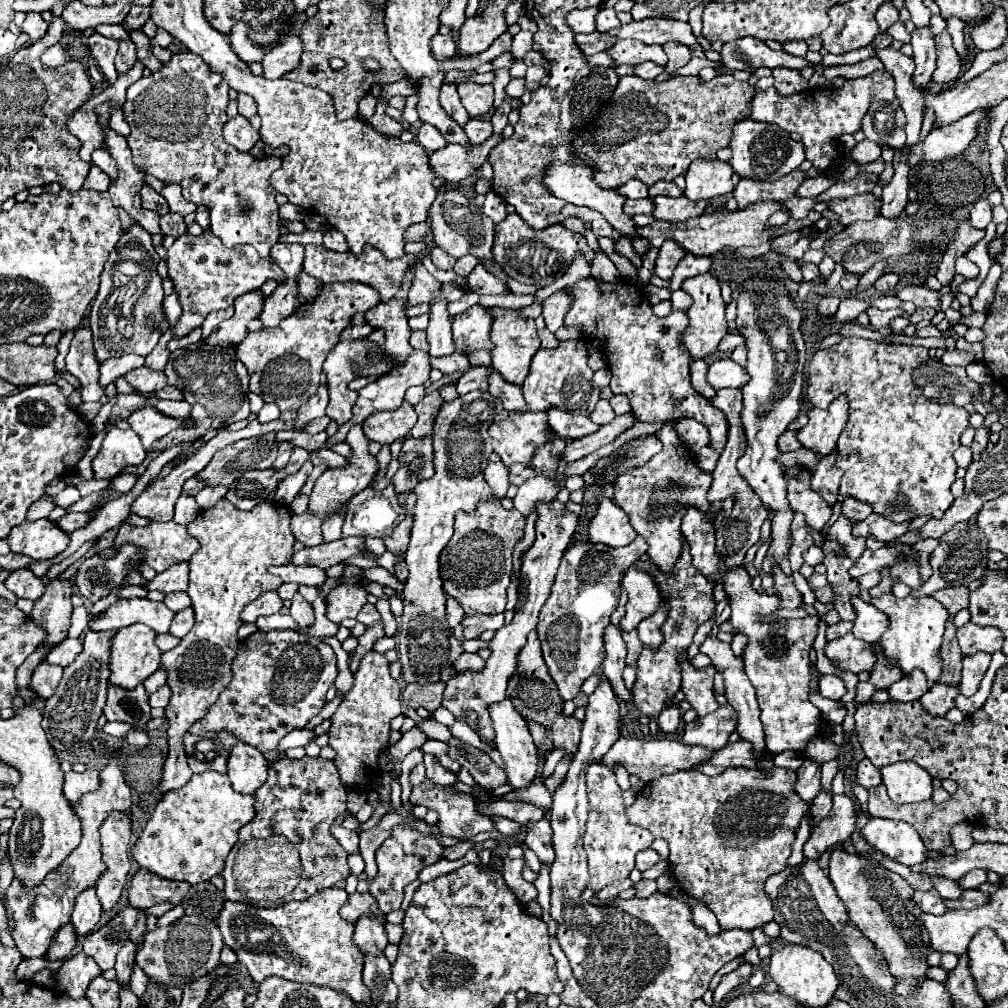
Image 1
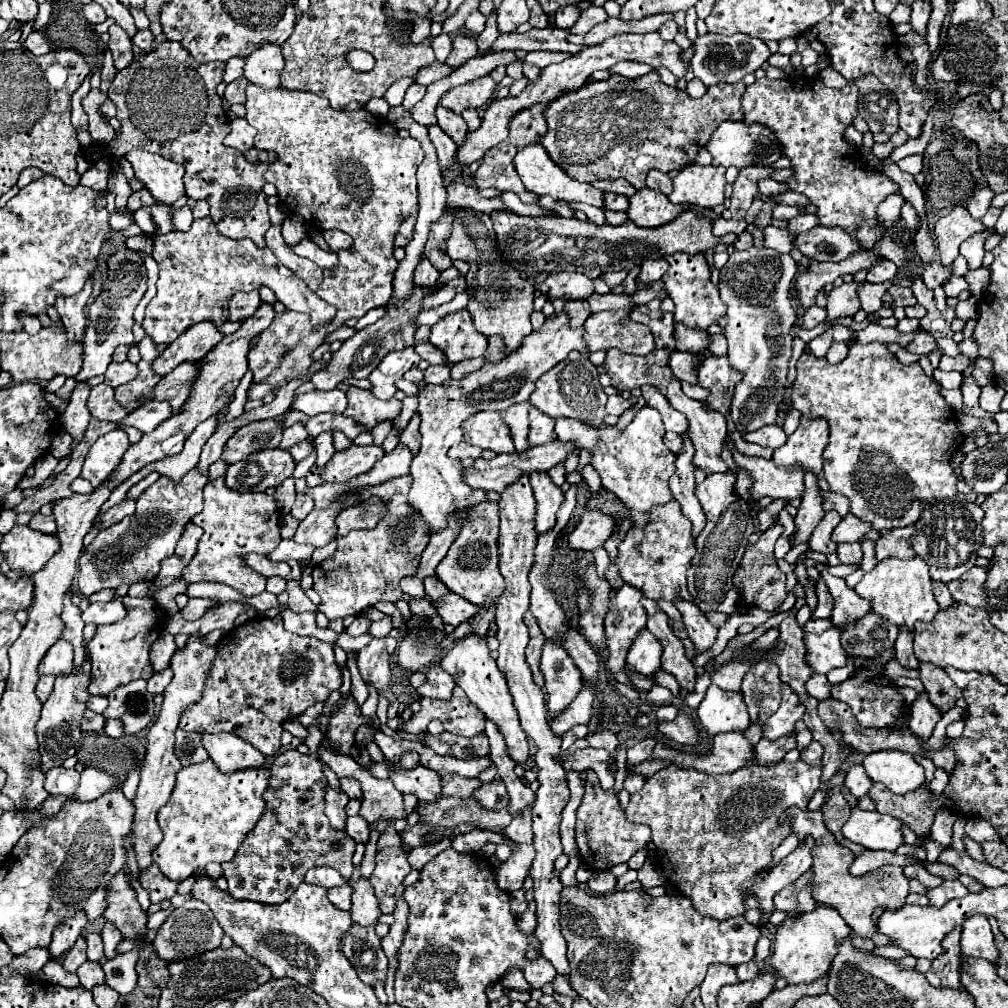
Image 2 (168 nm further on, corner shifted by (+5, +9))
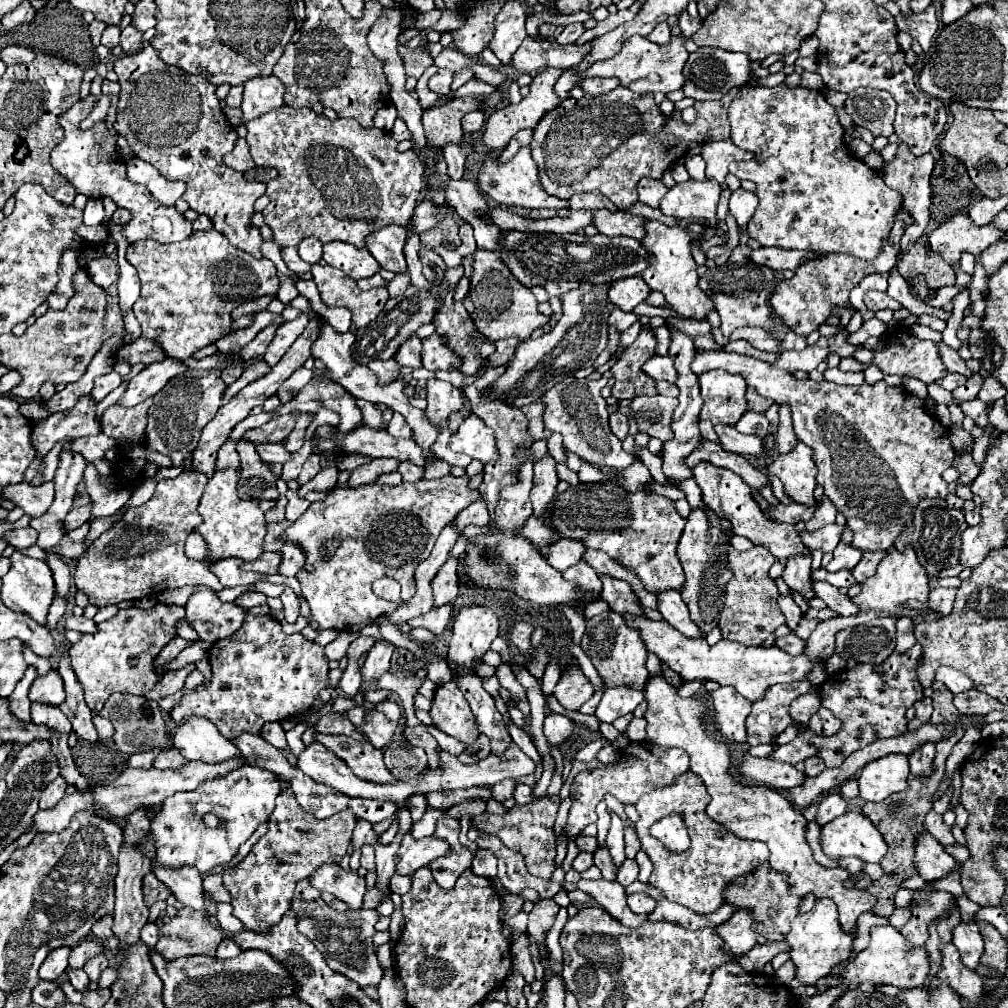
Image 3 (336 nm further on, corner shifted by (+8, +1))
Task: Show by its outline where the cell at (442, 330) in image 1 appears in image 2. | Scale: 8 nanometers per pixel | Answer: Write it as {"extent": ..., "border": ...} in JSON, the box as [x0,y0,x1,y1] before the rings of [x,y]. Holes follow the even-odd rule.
{"extent":[415,257,439,289],"border":[[[423,257],[419,267],[415,269],[415,285],[417,287],[427,287],[427,289],[435,289],[437,287],[437,279],[439,279],[439,271]]]}

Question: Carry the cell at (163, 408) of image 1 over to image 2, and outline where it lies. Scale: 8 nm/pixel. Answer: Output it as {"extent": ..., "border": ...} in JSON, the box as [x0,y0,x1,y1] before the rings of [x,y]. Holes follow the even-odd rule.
{"extent":[121,401,171,433],"border":[[[149,401],[141,407],[137,407],[135,411],[131,411],[129,417],[125,417],[121,423],[125,425],[133,425],[137,427],[141,433],[149,433],[153,431],[161,421],[171,417],[171,405],[163,403],[163,401]]]}

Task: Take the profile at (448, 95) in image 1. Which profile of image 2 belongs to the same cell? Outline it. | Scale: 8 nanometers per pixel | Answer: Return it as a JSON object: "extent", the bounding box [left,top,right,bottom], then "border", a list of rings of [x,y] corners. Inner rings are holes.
{"extent":[435,105,467,145],"border":[[[437,105],[437,111],[435,113],[437,113],[437,123],[441,125],[441,129],[445,129],[453,137],[453,141],[457,145],[461,145],[463,143],[463,137],[467,133],[467,125],[465,125],[463,117],[461,115],[455,115],[455,111],[447,111],[447,109],[439,107],[439,105]]]}

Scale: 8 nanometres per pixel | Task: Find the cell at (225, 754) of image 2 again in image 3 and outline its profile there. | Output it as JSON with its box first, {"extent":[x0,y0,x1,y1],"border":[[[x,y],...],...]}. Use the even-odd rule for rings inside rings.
{"extent":[174,717,240,763],"border":[[[204,717],[184,719],[184,725],[176,727],[174,747],[188,761],[204,763],[220,763],[240,755],[232,741],[224,739],[220,731],[214,727],[214,723]]]}

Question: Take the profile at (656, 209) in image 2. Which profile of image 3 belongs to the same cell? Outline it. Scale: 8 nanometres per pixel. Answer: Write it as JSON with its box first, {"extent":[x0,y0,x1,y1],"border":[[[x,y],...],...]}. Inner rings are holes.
{"extent":[592,211,644,241],"border":[[[594,211],[592,213],[592,225],[598,229],[598,233],[606,235],[606,237],[632,237],[636,241],[644,239],[644,219],[642,217],[634,217],[626,211]]]}

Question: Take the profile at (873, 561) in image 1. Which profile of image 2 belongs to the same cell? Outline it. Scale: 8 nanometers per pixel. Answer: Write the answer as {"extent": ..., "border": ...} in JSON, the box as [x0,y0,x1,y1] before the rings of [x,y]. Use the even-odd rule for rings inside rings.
{"extent":[837,543,863,563],"border":[[[839,543],[839,549],[837,549],[837,557],[841,563],[861,563],[863,559],[863,551],[859,547],[859,543]]]}

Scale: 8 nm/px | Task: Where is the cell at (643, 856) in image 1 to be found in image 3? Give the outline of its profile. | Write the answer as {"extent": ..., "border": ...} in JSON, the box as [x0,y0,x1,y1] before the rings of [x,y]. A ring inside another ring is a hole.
{"extent":[616,859,638,887],"border":[[[626,859],[626,861],[622,863],[622,867],[618,869],[616,881],[618,881],[622,887],[628,887],[630,883],[636,881],[636,877],[638,877],[638,865],[636,865],[636,861]]]}

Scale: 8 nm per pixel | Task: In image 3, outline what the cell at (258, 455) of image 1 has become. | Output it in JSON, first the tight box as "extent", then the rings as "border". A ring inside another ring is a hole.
{"extent":[244,415,294,443],"border":[[[282,415],[282,417],[270,419],[262,427],[248,429],[244,433],[244,439],[252,441],[252,443],[280,443],[282,439],[286,439],[290,435],[292,427],[294,427],[294,417]]]}

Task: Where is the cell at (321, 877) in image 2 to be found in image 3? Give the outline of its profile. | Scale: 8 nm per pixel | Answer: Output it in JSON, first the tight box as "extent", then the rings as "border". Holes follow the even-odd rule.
{"extent":[290,879,382,989],"border":[[[302,879],[296,885],[294,899],[290,903],[290,909],[296,909],[302,919],[298,921],[298,929],[312,939],[316,949],[324,955],[328,967],[336,973],[342,973],[344,977],[352,979],[362,989],[368,985],[378,985],[382,979],[382,967],[374,955],[374,923],[378,921],[376,909],[360,909],[357,911],[347,910],[343,913],[333,911],[320,899],[320,891],[314,889],[308,879]]]}

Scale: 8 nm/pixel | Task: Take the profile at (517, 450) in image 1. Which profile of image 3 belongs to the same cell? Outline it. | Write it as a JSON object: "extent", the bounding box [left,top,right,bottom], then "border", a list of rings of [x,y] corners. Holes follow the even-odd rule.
{"extent":[450,415,496,463],"border":[[[470,415],[460,423],[456,433],[450,437],[450,447],[456,453],[464,453],[472,459],[488,463],[496,457],[496,441],[492,429],[486,427],[476,415]]]}

